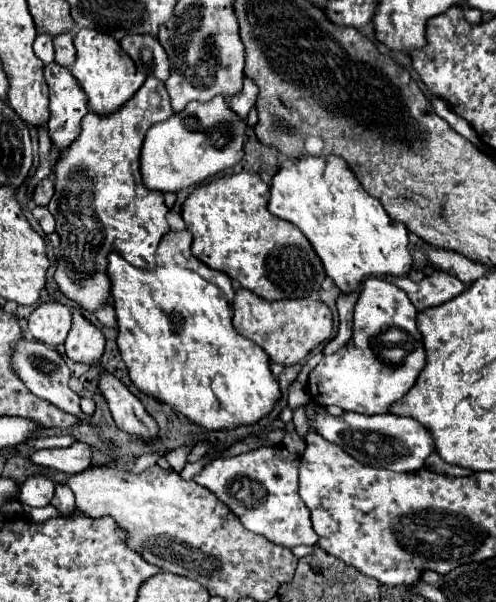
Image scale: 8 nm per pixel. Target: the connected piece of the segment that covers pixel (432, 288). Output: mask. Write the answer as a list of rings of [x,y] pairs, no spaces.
[[[436,271],[430,277],[422,279],[420,283],[413,282],[408,276],[386,276],[383,279],[403,289],[418,311],[450,301],[452,297],[460,295],[466,289],[458,277],[446,271]]]

